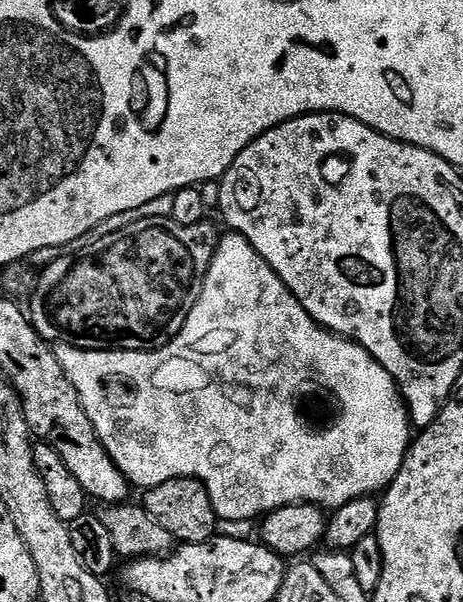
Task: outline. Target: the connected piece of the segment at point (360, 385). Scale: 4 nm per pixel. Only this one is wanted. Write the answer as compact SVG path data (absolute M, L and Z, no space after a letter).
M235 233L221 234L220 244L216 247L206 281L202 285L202 293L198 293L198 301L194 301L194 309L190 309L186 325L182 325L180 332L165 347L157 351L84 351L81 347L60 345L55 348L55 353L70 385L74 385L82 409L86 409L86 417L90 417L106 453L110 453L114 465L128 478L129 484L136 486L137 483L140 489L147 489L178 477L201 479L210 493L217 516L221 520L229 519L232 523L239 519L256 521L269 511L295 503L312 503L315 507L335 509L355 499L375 496L396 480L414 438L408 404L394 377L390 377L390 373L386 373L386 369L382 369L382 365L378 365L378 361L374 361L366 349L351 339L335 335L314 321L314 317L302 309L298 297L286 289L282 277L278 277L278 273L266 265L254 245L250 245L246 237Z

